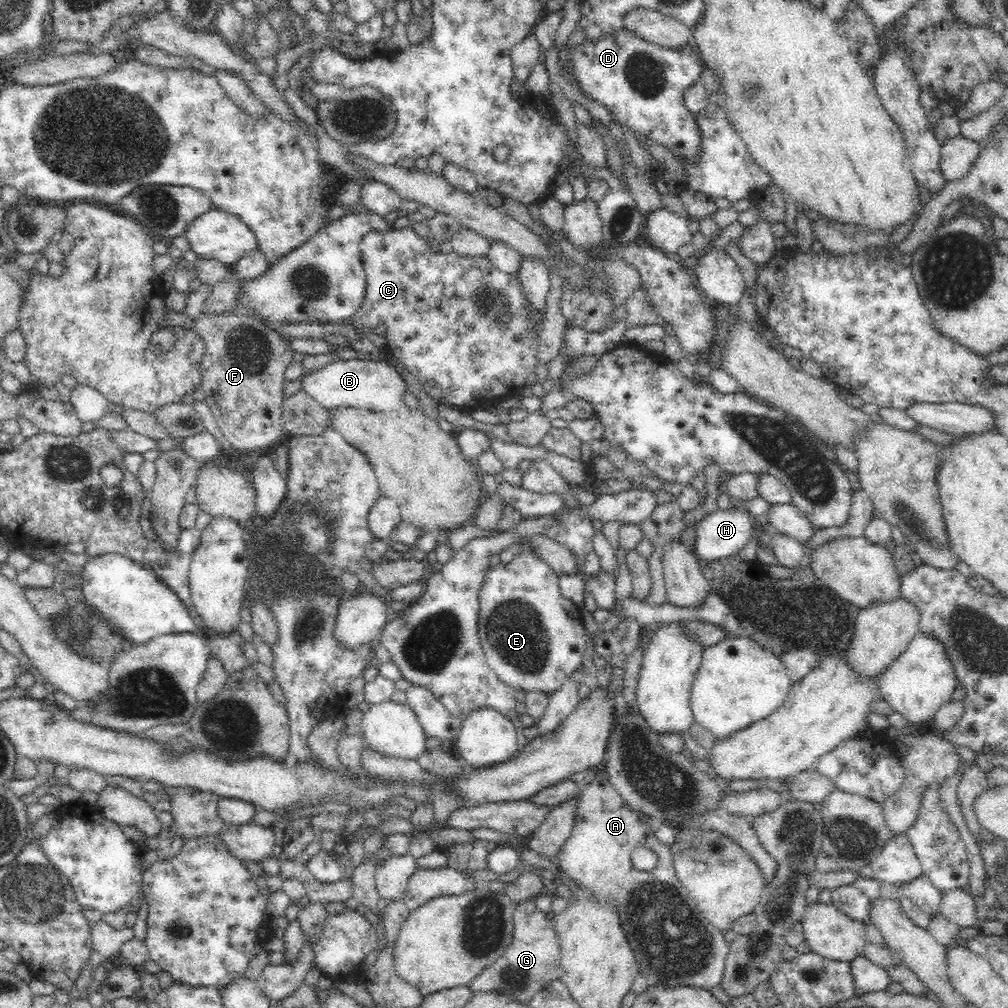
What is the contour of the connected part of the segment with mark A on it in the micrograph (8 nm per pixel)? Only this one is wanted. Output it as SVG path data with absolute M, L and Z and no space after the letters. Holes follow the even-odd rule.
M600 766L593 768L593 772L594 779L581 787L579 810L572 835L556 854L560 868L576 881L583 898L596 904L603 904L617 918L628 941L628 947L636 958L638 972L649 985L666 988L683 986L706 991L717 989L721 983L729 948L723 932L710 924L700 907L688 895L686 888L679 882L672 846L658 841L654 834L656 826L626 804L610 782L608 769ZM639 845L652 848L658 856L658 864L652 872L640 872L632 866L630 852Z

